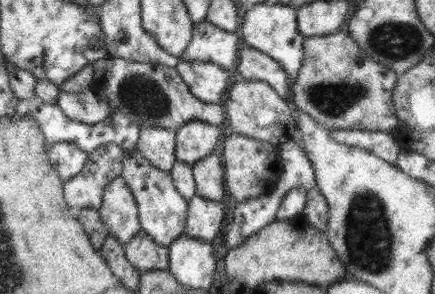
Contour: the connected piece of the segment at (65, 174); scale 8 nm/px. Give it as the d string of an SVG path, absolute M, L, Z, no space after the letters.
M55 142L47 148L52 167L64 181L80 174L86 164L87 154L79 146L70 142Z

